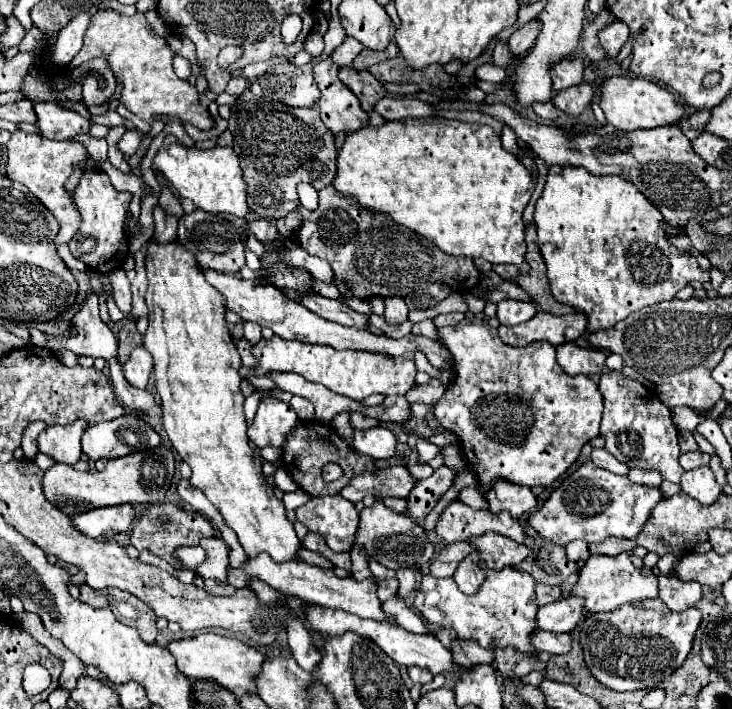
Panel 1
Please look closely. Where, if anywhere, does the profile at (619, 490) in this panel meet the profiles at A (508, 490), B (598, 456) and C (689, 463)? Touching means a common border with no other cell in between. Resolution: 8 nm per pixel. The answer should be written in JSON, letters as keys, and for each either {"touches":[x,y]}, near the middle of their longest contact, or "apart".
{"A":{"touches":[533,510]},"B":{"touches":[607,469]},"C":"apart"}

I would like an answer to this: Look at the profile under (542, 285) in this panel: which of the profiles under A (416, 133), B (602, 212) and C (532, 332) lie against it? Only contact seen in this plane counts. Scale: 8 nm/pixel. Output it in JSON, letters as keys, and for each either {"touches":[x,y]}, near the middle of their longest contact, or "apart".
{"A":{"touches":[525,243]},"B":{"touches":[547,274]},"C":{"touches":[555,314]}}

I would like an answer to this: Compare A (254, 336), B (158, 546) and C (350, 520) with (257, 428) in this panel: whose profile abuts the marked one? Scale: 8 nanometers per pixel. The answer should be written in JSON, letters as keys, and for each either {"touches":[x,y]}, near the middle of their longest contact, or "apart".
{"A":"apart","B":"apart","C":"apart"}

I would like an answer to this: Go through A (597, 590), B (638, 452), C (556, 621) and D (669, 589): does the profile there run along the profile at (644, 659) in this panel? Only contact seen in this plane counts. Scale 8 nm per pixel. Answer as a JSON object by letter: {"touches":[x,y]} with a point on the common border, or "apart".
{"A":{"touches":[622,606]},"B":"apart","C":{"touches":[583,620]},"D":{"touches":[671,610]}}

